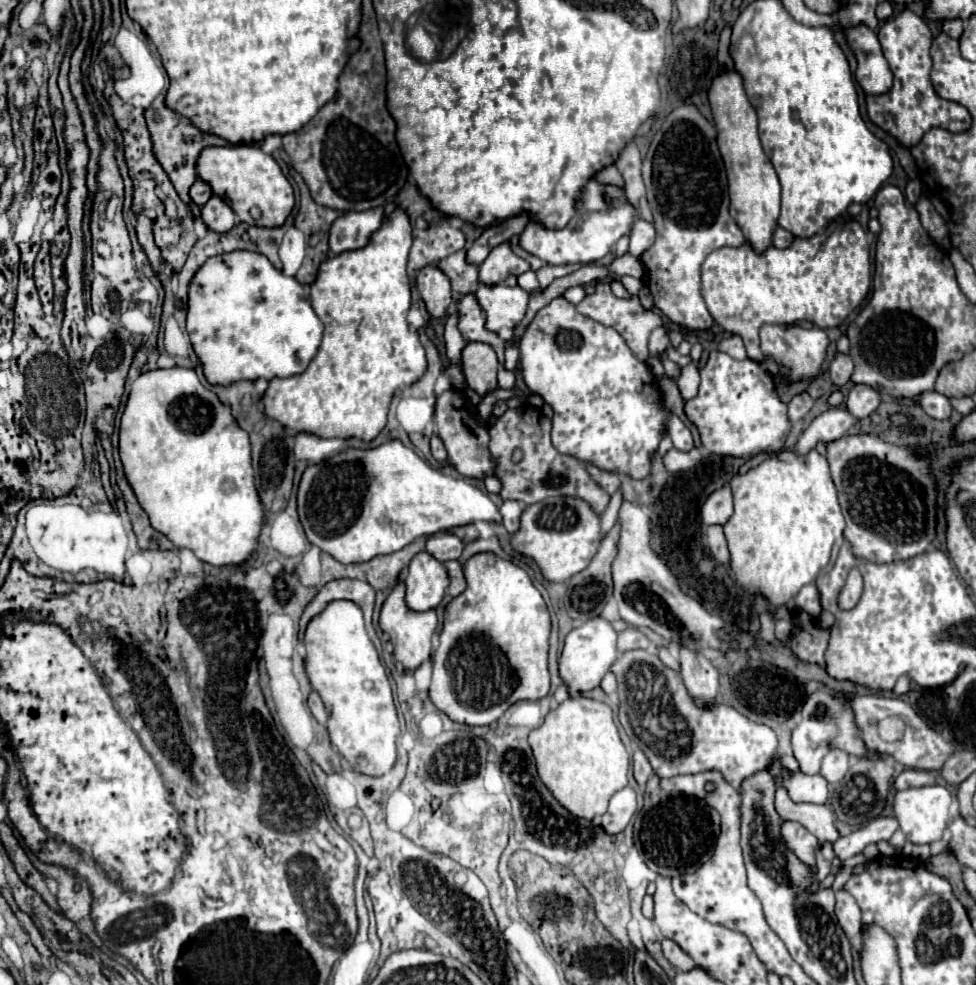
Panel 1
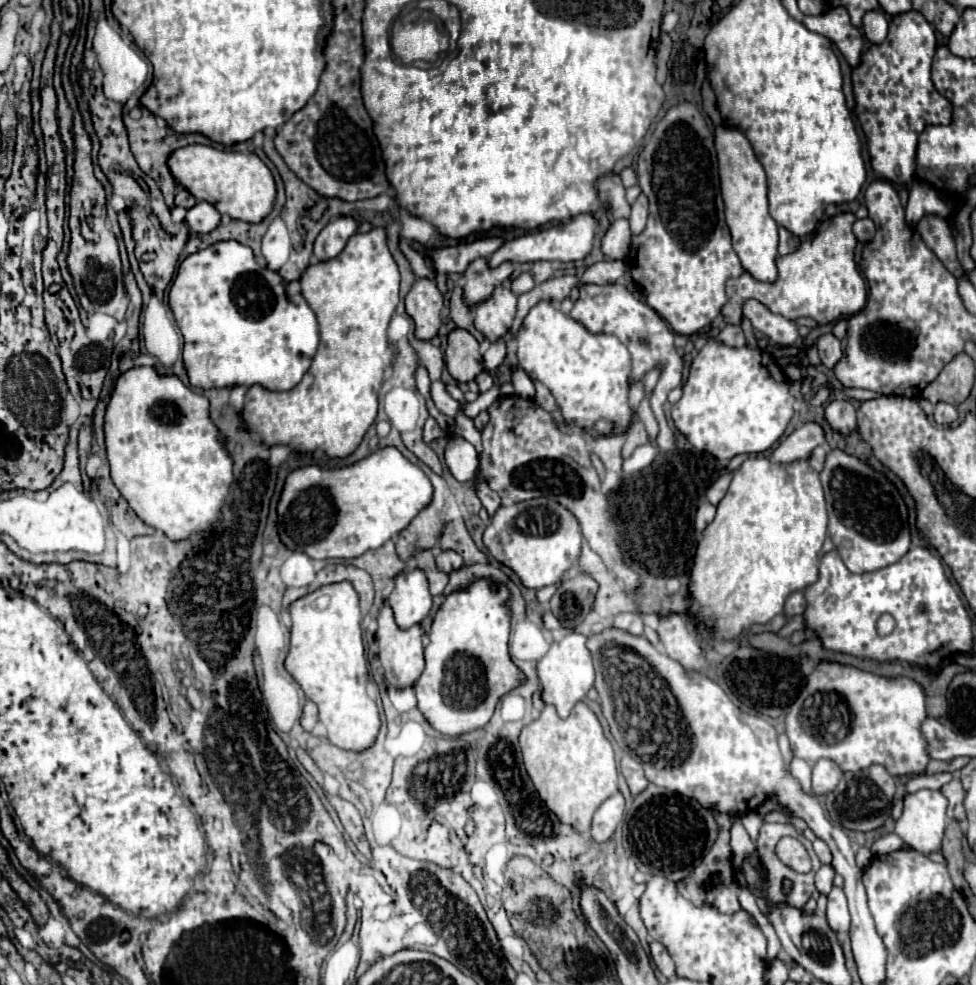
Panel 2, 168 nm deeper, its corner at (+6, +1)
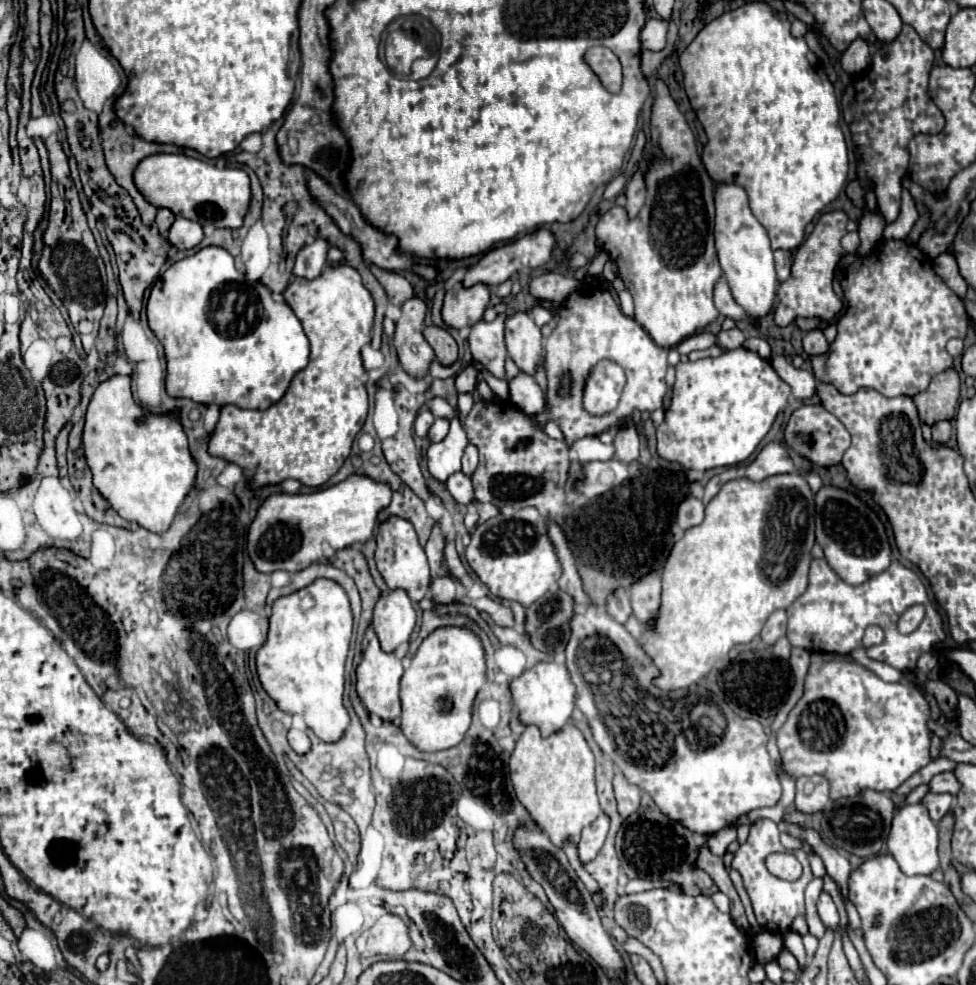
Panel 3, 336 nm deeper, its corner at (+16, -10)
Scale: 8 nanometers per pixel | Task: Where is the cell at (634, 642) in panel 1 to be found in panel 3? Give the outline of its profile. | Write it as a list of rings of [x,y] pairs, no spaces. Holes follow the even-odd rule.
[[[618,589],[608,597],[608,613],[614,621],[618,621],[620,625],[626,625],[626,621],[632,615],[632,607],[630,607],[630,599],[626,591]]]

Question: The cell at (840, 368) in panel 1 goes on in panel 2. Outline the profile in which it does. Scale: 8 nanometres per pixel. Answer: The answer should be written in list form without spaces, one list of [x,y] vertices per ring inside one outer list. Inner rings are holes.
[[[834,334],[820,336],[816,346],[818,346],[818,354],[820,354],[822,364],[828,368],[834,368],[836,362],[842,358],[842,344]]]

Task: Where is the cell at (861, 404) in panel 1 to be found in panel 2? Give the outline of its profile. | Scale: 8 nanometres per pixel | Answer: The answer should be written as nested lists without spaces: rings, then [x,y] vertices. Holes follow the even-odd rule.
[[[830,400],[824,408],[824,418],[842,436],[856,428],[856,408],[848,400]]]

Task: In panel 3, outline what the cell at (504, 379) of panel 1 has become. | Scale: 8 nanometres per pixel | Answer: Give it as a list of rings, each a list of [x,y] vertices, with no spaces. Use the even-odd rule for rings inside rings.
[[[460,393],[460,397],[458,397],[458,411],[460,411],[462,419],[464,419],[464,415],[468,415],[468,411],[472,409],[472,405],[474,405],[472,393]]]

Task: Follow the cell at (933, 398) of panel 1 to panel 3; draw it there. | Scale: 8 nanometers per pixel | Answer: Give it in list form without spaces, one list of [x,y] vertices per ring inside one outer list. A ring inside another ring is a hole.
[[[938,421],[932,425],[932,439],[936,443],[946,443],[950,439],[950,435],[952,435],[950,421]]]

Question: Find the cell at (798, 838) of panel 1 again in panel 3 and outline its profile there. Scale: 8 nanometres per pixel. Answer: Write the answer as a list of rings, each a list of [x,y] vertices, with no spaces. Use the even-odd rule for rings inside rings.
[[[758,819],[752,823],[752,829],[750,829],[750,837],[744,845],[740,845],[740,849],[736,851],[736,857],[732,861],[732,869],[740,871],[742,879],[744,879],[744,887],[750,895],[750,901],[752,901],[752,907],[754,907],[754,913],[756,913],[756,921],[760,927],[764,927],[766,931],[772,931],[772,933],[782,933],[790,927],[790,923],[794,921],[796,915],[804,915],[804,889],[806,885],[810,883],[812,879],[812,873],[810,873],[810,865],[808,865],[808,859],[806,859],[806,853],[802,849],[796,849],[792,851],[796,855],[796,859],[802,863],[804,867],[804,873],[800,877],[800,881],[796,883],[788,883],[788,881],[782,881],[778,877],[774,877],[766,865],[764,865],[764,859],[772,853],[772,851],[786,851],[780,843],[780,831],[776,827],[774,821],[770,819]]]

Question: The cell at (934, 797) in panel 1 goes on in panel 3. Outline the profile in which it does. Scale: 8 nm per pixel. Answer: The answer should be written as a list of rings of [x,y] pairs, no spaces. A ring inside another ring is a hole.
[[[922,803],[906,805],[896,811],[886,845],[906,875],[930,875],[938,869],[938,827],[936,823],[932,823],[928,809]]]

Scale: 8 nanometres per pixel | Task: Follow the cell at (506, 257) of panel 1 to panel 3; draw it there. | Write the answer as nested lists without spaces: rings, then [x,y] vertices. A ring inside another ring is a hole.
[[[456,283],[450,291],[446,291],[442,319],[448,327],[462,329],[480,321],[486,307],[490,303],[490,289],[484,283],[478,283],[466,289],[462,283]]]

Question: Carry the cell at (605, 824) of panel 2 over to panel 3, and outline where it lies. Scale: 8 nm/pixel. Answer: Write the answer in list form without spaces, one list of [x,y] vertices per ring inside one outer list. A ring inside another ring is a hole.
[[[602,813],[594,823],[590,823],[582,831],[582,839],[580,839],[580,845],[578,845],[578,853],[580,853],[582,863],[592,861],[600,853],[600,849],[606,841],[608,827],[610,827],[610,819],[608,819],[608,815]]]

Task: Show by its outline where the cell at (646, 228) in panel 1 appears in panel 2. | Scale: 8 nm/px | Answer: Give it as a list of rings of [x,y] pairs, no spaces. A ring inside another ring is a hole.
[[[640,194],[636,198],[636,202],[632,204],[632,214],[630,214],[630,230],[632,234],[640,234],[646,226],[646,218],[648,218],[648,200],[644,194]]]

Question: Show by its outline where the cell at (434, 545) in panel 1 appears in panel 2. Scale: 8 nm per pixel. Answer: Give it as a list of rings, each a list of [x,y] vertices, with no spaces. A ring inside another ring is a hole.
[[[448,550],[448,552],[442,552],[442,554],[436,558],[436,566],[438,566],[438,570],[442,570],[444,574],[450,574],[452,570],[460,570],[460,568],[464,566],[464,562],[462,562],[462,556],[460,556],[460,554]]]

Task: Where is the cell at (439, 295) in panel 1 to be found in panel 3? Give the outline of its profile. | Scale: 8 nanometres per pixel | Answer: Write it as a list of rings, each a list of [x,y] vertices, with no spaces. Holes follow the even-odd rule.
[[[412,297],[402,305],[402,317],[396,321],[394,347],[398,351],[400,365],[416,379],[428,375],[428,365],[434,359],[434,351],[424,339],[426,303],[420,297]]]

